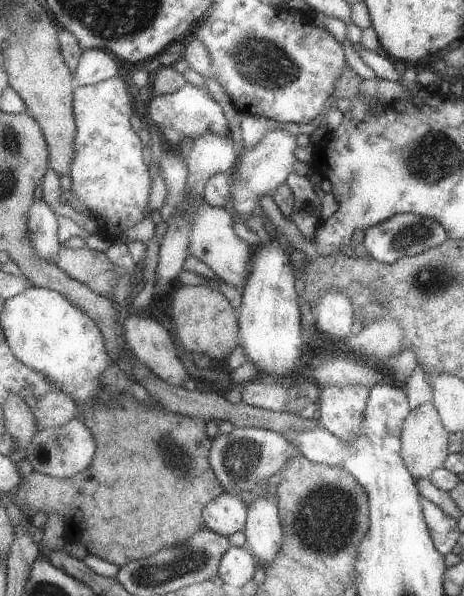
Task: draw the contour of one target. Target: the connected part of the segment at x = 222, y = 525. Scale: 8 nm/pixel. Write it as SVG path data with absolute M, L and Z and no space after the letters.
M220 493L203 509L203 525L214 533L230 536L245 524L247 505L236 494Z

